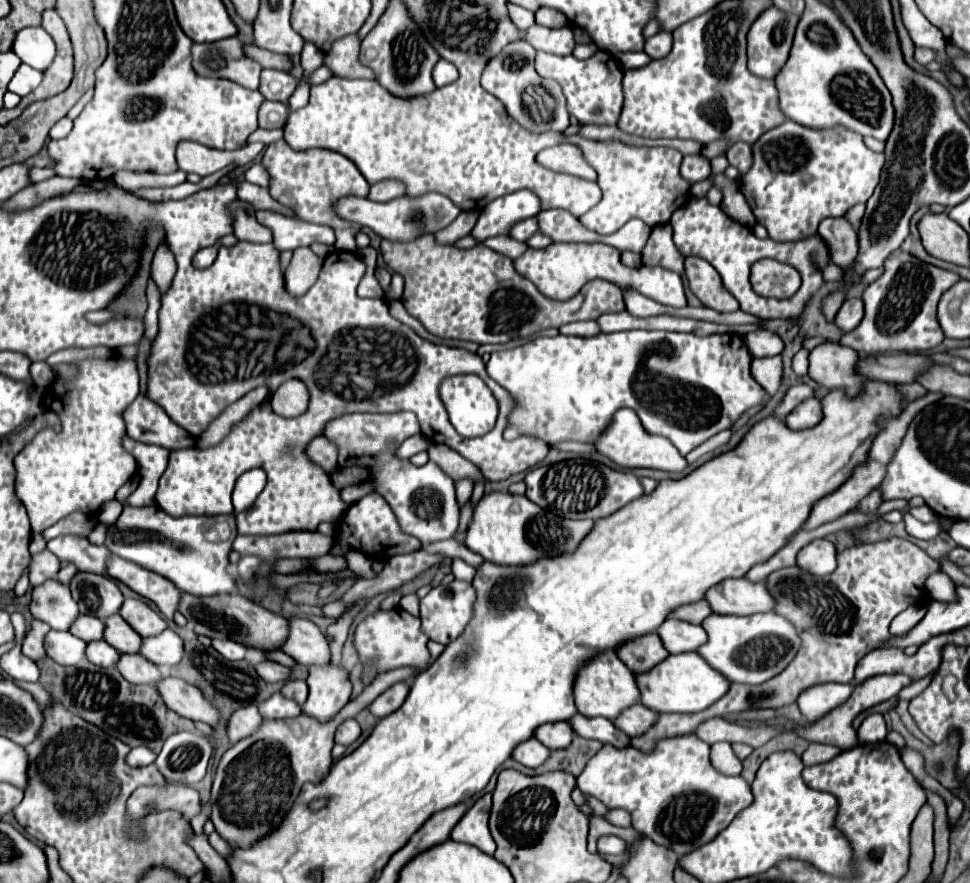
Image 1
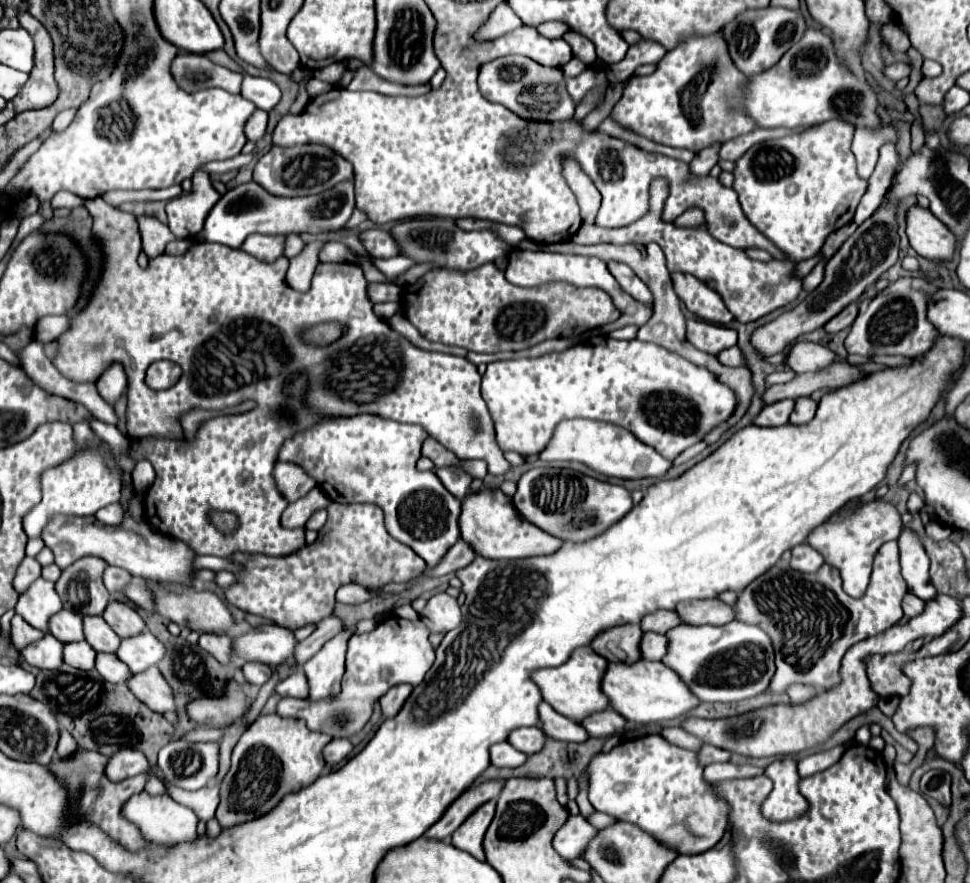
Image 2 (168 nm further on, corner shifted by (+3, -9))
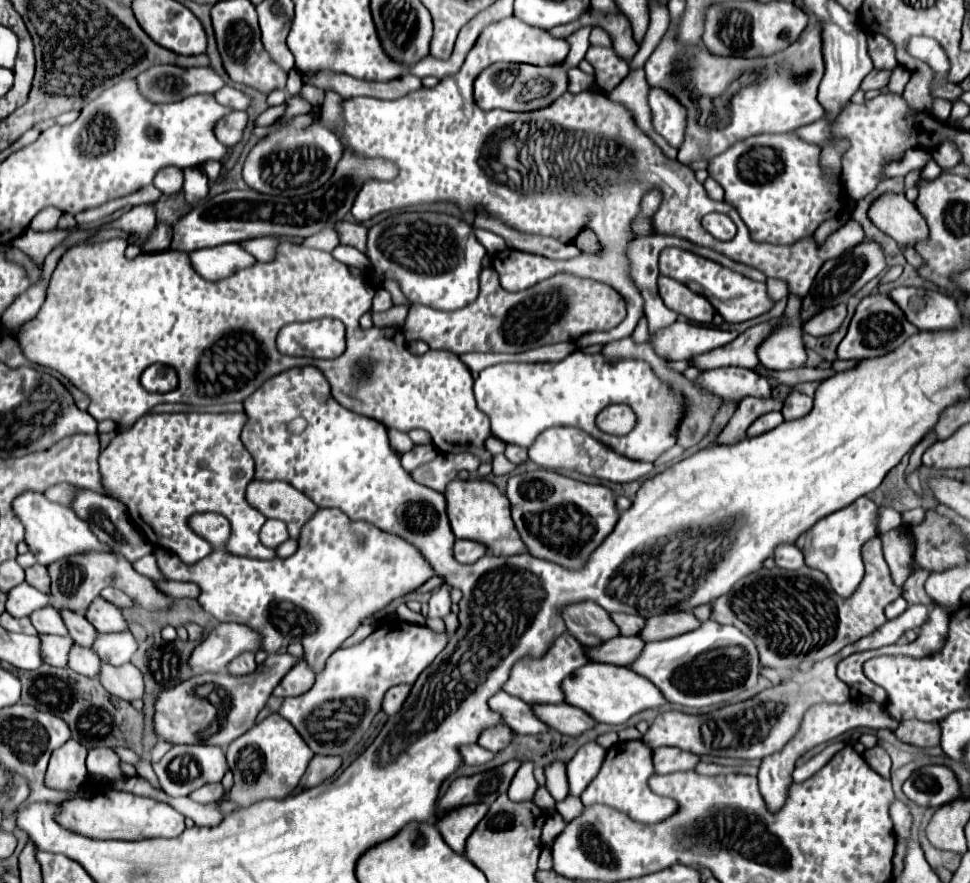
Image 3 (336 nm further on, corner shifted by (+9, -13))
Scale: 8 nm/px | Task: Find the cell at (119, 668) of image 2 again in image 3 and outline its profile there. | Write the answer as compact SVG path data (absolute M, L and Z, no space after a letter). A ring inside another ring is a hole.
M74 643L74 649L70 649L70 665L68 669L82 673L86 677L96 677L100 669L100 659L92 649L80 647Z

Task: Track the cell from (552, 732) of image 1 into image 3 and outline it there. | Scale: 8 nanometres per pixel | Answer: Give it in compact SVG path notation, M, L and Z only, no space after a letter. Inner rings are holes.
M494 725L494 729L484 729L482 737L478 737L476 743L480 747L492 751L492 753L498 753L500 749L504 749L510 743L512 735L514 733L510 731L510 727L506 727L506 725Z

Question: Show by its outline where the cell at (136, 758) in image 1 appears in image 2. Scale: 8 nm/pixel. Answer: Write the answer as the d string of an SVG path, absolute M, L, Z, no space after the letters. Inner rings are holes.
M122 749L114 753L108 761L108 777L112 777L112 781L140 775L146 769L150 769L150 763L144 757L144 753L132 751L132 749Z

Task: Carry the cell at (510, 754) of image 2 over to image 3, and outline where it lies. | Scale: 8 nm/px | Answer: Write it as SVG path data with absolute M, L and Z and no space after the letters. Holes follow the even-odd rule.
M476 743L462 747L462 761L464 761L466 765L482 765L482 763L490 761L492 757L494 757L492 751L486 751L486 749L482 749L480 745L476 745Z

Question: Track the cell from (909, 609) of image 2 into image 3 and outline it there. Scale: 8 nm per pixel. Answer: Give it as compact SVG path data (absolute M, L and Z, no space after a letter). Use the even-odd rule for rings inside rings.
M898 597L896 601L892 601L886 609L884 609L884 613L886 613L886 617L888 619L896 619L898 615L902 615L904 613L904 609L906 609L908 605L906 605L906 601L902 601L902 597Z

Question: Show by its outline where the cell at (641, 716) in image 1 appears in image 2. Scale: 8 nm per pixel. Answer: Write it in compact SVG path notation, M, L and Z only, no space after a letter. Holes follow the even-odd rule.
M606 709L604 713L594 713L592 717L586 717L582 727L588 729L592 737L610 737L614 733L622 733L626 729L628 721L620 715L614 713L614 709Z

